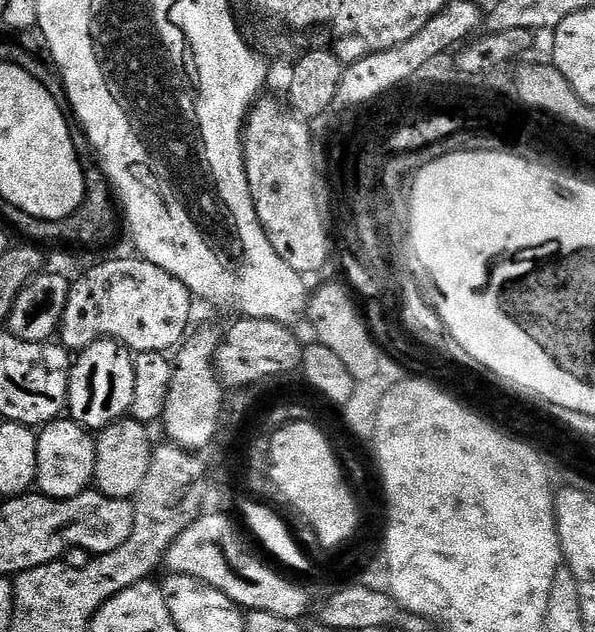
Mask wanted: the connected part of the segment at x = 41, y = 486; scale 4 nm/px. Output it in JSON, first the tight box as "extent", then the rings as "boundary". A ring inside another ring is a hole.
{"extent":[36,416,97,499],"boundary":[[[61,416],[40,427],[37,434],[36,489],[49,498],[67,499],[79,496],[90,489],[93,482],[97,448],[92,433],[80,421],[68,422]]]}

